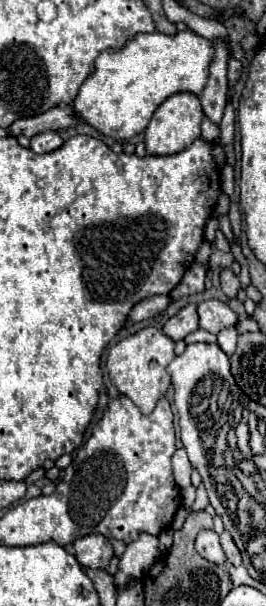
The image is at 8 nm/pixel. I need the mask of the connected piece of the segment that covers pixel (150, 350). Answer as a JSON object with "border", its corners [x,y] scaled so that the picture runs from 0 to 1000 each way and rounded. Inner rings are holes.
{"border":[[[556,538],[429,568],[406,581],[398,607],[421,634],[451,644],[451,650],[481,653],[526,673],[534,683],[564,683],[586,663],[639,640],[639,617],[624,614],[624,604],[647,594],[654,594],[654,561],[639,561],[602,541]]]}

